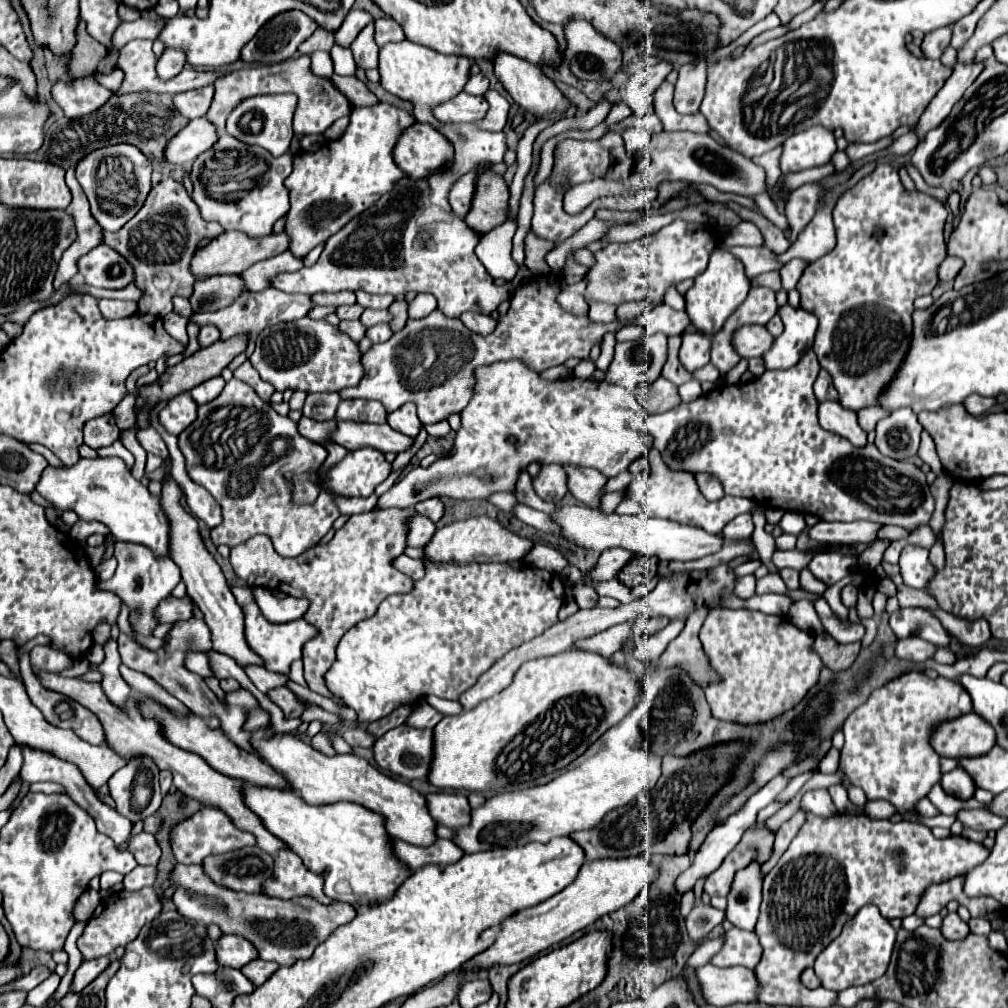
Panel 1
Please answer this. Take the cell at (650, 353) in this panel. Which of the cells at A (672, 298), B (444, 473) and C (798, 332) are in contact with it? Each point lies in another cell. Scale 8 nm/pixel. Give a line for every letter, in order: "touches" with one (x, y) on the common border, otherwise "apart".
A: apart
B: touches (610, 382)
C: apart

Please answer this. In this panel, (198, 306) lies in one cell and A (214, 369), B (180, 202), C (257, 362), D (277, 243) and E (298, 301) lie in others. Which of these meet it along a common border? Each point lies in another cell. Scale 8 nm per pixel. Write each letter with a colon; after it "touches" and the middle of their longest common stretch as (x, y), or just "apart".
A: apart
B: touches (193, 289)
C: apart
D: touches (219, 274)
E: touches (219, 309)

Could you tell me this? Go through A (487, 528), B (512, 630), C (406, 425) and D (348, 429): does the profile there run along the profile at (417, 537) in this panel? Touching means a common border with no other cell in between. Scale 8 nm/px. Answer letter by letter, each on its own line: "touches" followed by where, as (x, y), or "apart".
A: touches (431, 538)
B: touches (414, 547)
C: apart
D: apart

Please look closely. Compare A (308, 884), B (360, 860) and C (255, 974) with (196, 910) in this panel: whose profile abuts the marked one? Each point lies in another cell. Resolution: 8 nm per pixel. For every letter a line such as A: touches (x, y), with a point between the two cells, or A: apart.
A: touches (298, 896)
B: touches (343, 901)
C: touches (270, 961)

